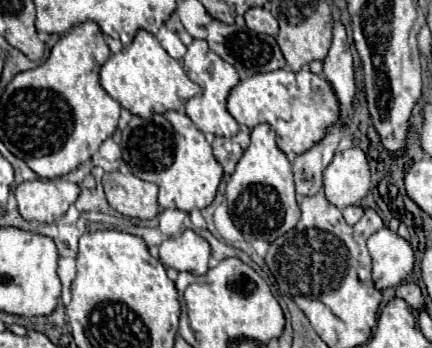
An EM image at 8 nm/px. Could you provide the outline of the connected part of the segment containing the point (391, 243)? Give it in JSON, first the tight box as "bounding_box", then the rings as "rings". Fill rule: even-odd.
{"bounding_box":[368,228,414,290],"rings":[[[382,228],[368,238],[372,256],[372,280],[376,290],[398,286],[414,266],[412,246],[396,232]]]}

